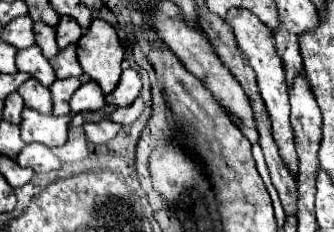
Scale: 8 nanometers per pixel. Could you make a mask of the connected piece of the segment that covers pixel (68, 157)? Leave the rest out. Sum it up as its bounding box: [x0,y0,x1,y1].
[53,127,89,163]

